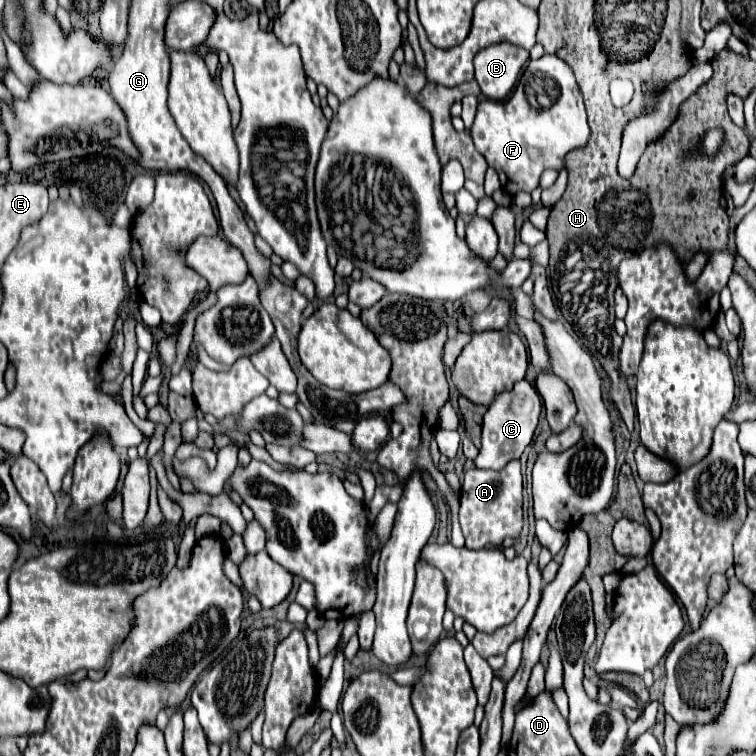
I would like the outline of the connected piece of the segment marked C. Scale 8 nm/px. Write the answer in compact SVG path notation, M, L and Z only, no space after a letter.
M518 381L512 391L498 393L494 401L490 403L488 411L484 413L482 421L482 447L478 457L474 459L474 465L478 469L502 469L508 461L520 459L522 451L530 445L532 435L538 425L538 417L542 411L540 395L536 393L534 385L524 381Z

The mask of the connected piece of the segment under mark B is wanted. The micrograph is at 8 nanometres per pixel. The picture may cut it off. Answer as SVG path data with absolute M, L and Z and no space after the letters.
M498 43L476 53L474 69L480 91L486 99L502 101L512 91L522 67L530 59L530 53L510 43Z

